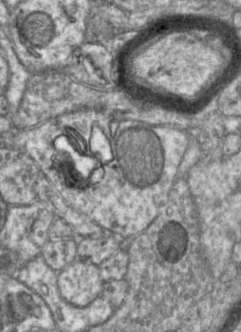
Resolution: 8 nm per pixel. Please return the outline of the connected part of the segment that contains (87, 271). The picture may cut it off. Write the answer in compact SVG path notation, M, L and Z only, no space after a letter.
M76 259L58 272L60 296L76 307L86 307L97 299L104 283L99 266L82 259Z

